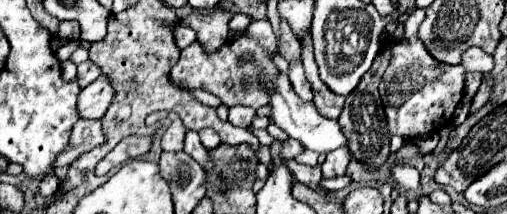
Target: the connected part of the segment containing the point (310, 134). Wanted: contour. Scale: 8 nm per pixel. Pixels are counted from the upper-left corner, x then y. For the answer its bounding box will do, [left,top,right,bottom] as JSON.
[266,73,350,155]

